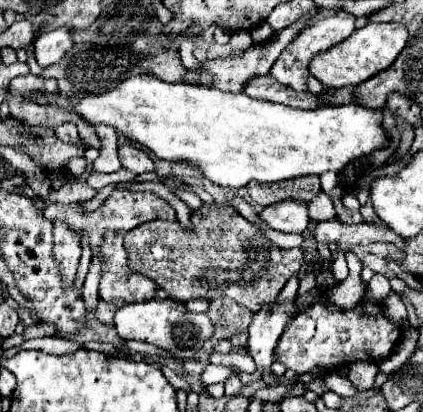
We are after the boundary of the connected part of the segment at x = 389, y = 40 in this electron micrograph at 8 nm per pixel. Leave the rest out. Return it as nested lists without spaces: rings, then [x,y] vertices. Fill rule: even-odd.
[[[369,22],[367,26],[355,30],[347,40],[339,42],[339,46],[333,46],[331,50],[323,54],[315,54],[311,60],[311,74],[329,88],[343,88],[343,86],[357,86],[365,82],[367,78],[375,76],[377,72],[385,70],[393,64],[393,60],[399,56],[407,42],[407,28],[403,24],[375,24]]]

